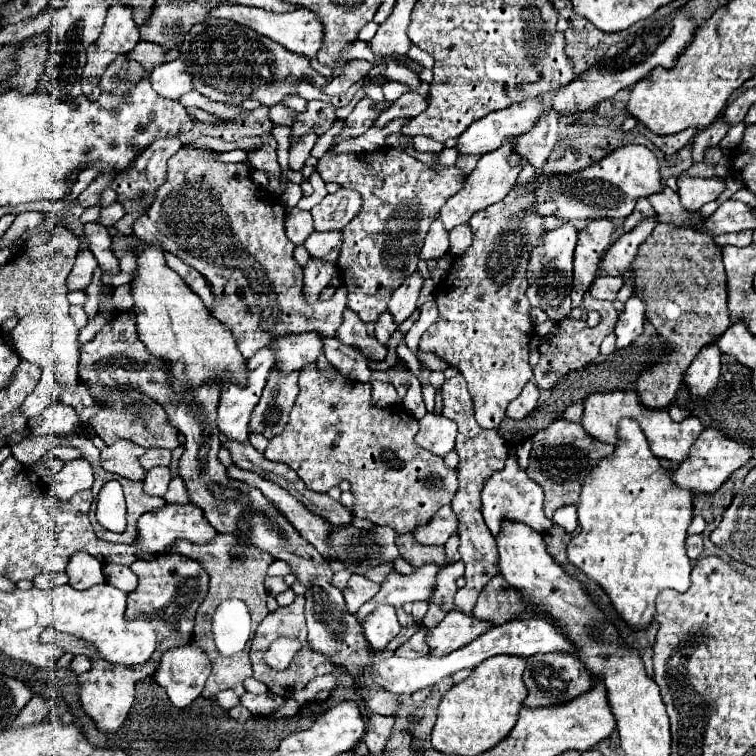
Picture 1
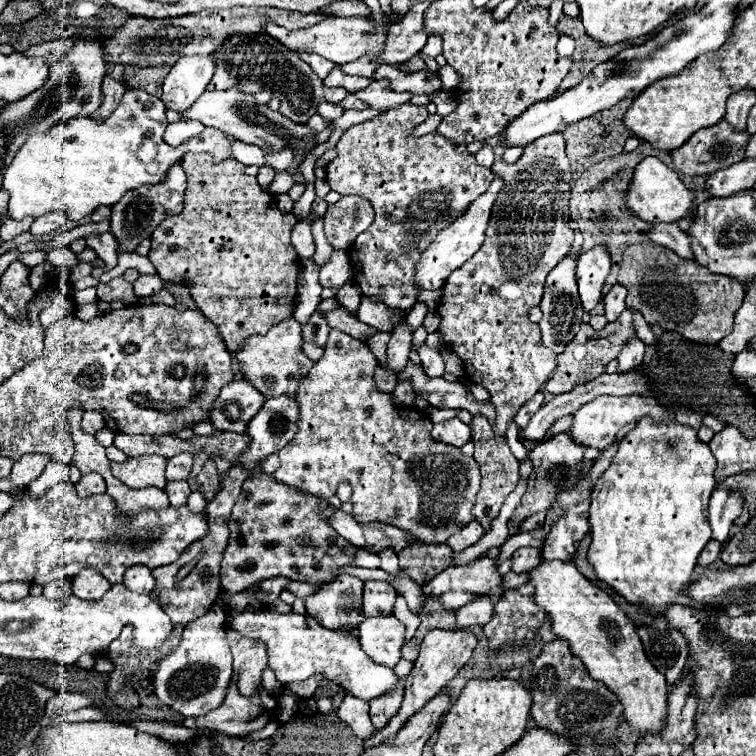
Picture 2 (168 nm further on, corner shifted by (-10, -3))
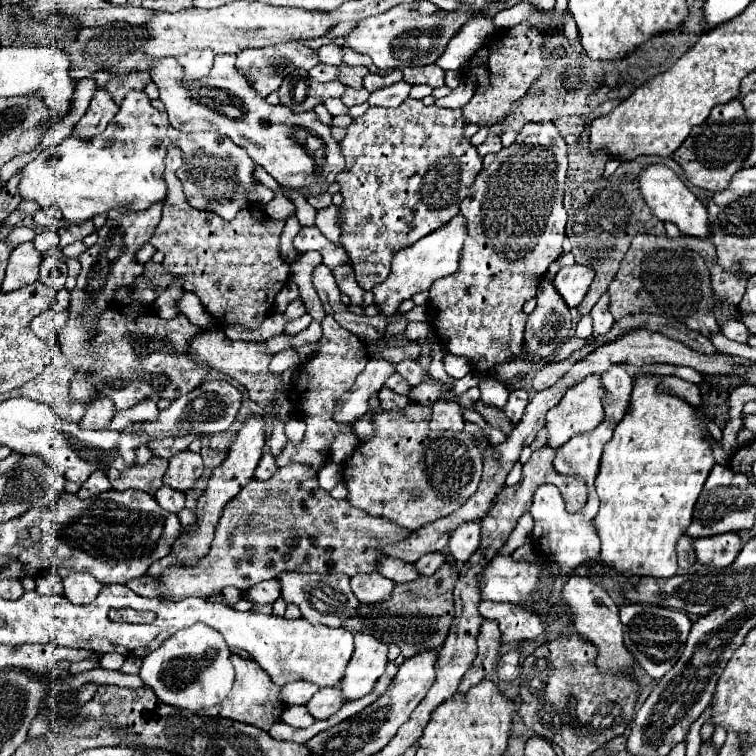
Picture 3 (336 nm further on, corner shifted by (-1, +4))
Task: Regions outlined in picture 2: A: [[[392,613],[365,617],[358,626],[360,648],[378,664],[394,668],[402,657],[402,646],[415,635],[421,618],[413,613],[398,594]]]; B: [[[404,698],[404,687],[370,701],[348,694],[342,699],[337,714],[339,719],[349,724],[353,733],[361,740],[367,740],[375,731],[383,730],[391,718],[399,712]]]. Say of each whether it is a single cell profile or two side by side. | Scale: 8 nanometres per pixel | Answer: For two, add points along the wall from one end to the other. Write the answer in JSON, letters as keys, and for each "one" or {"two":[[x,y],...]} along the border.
{"A":{"two":[[392,612],[404,625],[405,643]]},"B":{"two":[[369,701],[369,719],[376,730]]}}

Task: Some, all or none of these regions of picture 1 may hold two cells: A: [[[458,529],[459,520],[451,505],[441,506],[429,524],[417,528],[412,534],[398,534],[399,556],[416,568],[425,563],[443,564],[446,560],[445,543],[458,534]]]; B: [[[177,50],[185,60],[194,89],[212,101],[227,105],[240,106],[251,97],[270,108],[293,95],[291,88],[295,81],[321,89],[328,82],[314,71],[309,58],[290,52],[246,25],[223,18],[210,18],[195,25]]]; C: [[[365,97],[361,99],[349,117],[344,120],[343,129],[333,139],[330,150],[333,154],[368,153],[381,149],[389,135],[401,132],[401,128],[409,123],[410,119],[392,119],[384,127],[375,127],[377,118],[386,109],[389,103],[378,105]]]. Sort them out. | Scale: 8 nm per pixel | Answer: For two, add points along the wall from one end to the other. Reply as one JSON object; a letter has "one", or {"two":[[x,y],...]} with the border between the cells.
{"A":{"two":[[411,535],[424,544],[439,544],[443,546]]},"B":"one","C":{"two":[[374,126],[370,126],[358,136],[346,137],[332,147]]}}

